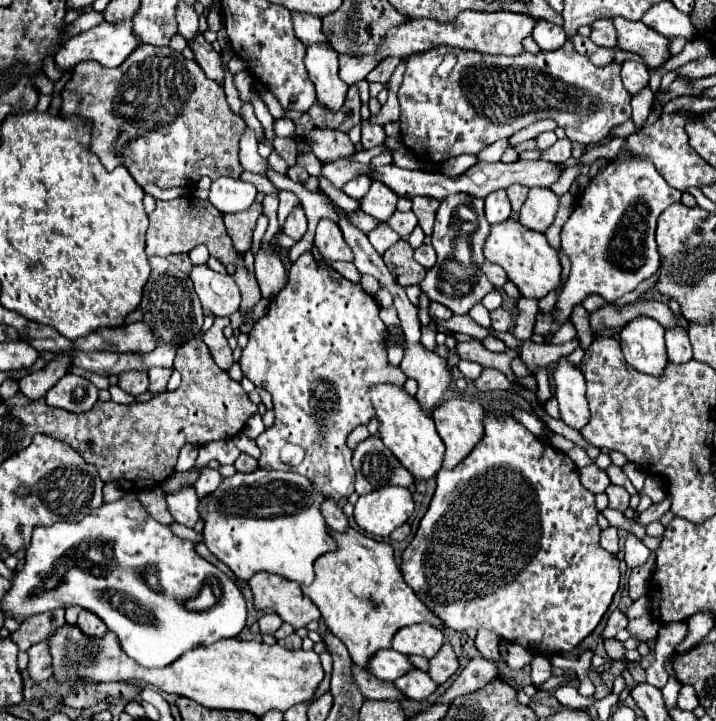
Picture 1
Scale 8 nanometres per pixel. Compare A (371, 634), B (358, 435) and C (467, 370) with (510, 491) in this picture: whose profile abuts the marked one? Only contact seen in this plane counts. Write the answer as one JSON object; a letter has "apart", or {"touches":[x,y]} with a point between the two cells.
{"A":{"touches":[419,597]},"B":"apart","C":"apart"}

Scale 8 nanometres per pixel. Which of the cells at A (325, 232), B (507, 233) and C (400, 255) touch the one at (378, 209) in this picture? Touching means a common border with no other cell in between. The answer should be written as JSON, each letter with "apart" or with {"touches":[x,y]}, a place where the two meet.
{"A":"apart","B":"apart","C":"apart"}

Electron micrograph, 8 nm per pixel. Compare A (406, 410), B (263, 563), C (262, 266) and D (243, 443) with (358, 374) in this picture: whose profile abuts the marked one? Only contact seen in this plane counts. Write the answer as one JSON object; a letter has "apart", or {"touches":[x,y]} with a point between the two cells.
{"A":{"touches":[376,384]},"B":{"touches":[299,474]},"C":{"touches":[280,290]},"D":{"touches":[259,449]}}

